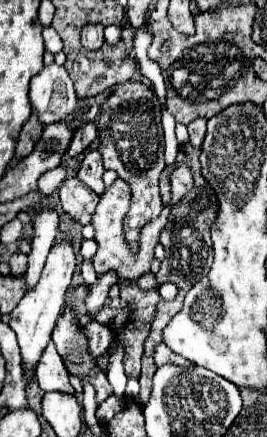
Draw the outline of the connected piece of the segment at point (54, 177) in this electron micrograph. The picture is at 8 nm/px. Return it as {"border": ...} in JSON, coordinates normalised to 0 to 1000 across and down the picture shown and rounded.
{"border":[[[221,378],[221,387],[176,391],[176,396],[161,400],[161,410],[146,410],[146,442],[154,442],[161,451],[184,451],[206,432],[228,428],[243,400],[251,400],[251,391],[243,391],[236,378]]]}

